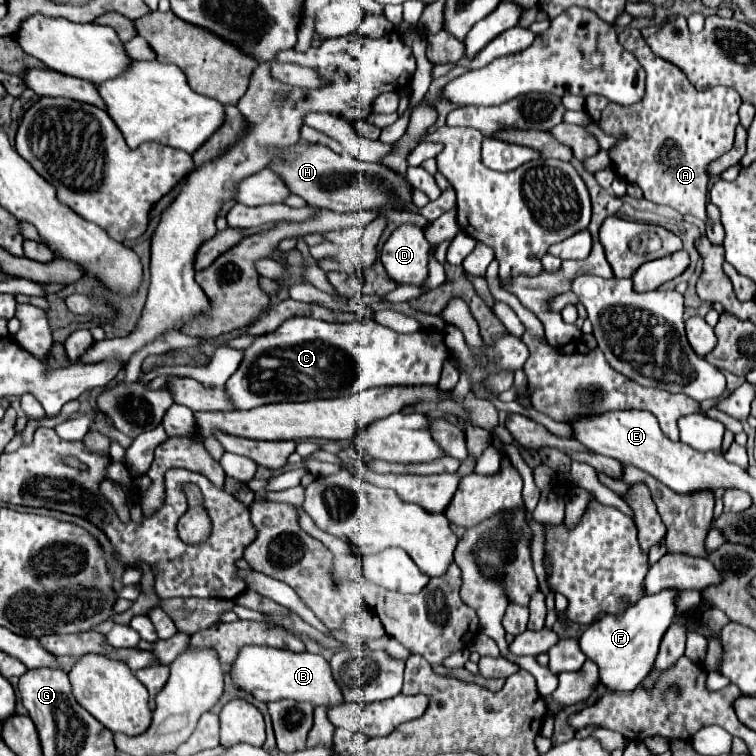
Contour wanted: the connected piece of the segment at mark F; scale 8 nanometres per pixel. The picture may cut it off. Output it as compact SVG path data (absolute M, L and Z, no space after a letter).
M662 591L650 597L642 597L636 601L636 605L632 605L632 609L624 609L620 617L602 617L582 633L580 647L584 655L598 665L600 683L608 691L630 693L630 689L636 689L652 671L656 653L660 651L660 641L672 619L678 615L674 597L676 591Z

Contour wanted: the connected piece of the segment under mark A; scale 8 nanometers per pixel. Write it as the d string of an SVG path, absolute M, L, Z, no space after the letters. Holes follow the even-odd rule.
M626 27L618 35L620 43L636 55L640 65L646 69L646 97L636 105L618 105L608 101L600 95L586 97L586 111L592 117L592 121L604 131L614 137L618 137L618 145L610 151L610 159L614 163L616 175L628 183L640 185L644 191L644 197L658 205L668 205L682 215L696 215L704 221L706 217L706 187L708 187L708 175L706 165L720 155L724 155L728 149L732 149L734 143L734 129L738 125L738 107L742 103L740 95L730 87L718 87L718 89L706 89L698 91L688 77L670 61L654 55L650 47L646 45L644 37L638 29ZM620 133L628 133L628 139L622 139Z

